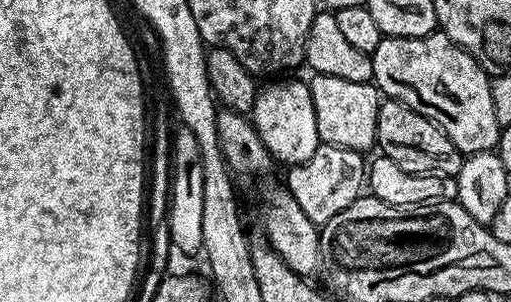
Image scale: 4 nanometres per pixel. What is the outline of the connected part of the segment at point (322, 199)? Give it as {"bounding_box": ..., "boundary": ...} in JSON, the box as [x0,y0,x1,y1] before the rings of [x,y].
{"bounding_box":[285,144,365,227],"boundary":[[[320,144],[319,150],[308,161],[300,165],[290,166],[286,170],[285,184],[287,190],[297,199],[301,211],[309,215],[309,219],[317,226],[322,227],[337,211],[345,211],[349,203],[353,203],[360,196],[361,187],[365,184],[364,154],[346,149]]]}

